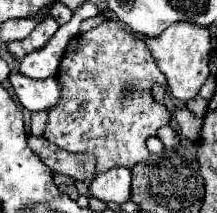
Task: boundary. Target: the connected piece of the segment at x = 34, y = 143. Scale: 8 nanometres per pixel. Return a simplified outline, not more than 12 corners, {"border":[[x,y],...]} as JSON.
{"border":[[45,137],[29,147],[53,171],[75,181],[93,177],[93,153],[69,153]]}

